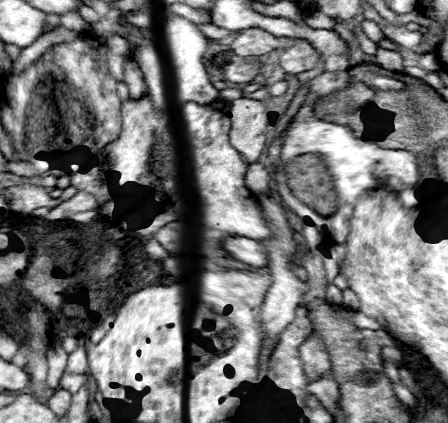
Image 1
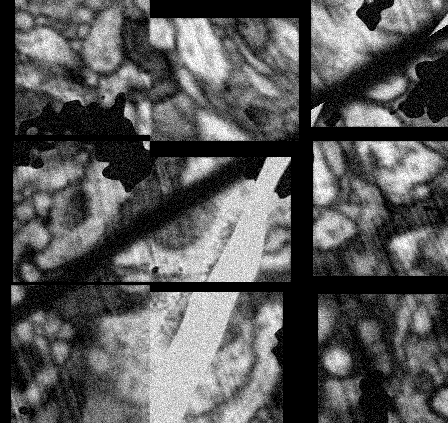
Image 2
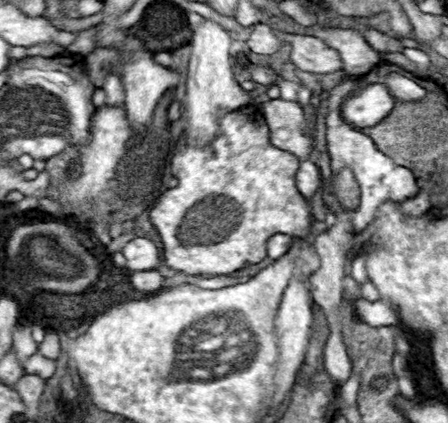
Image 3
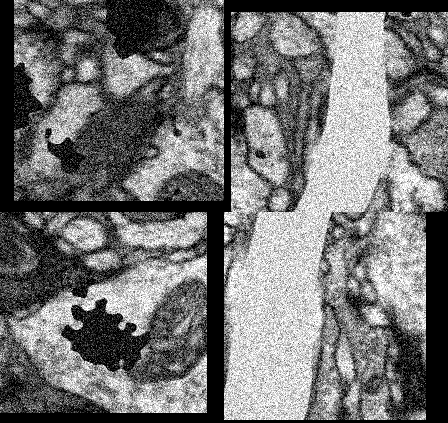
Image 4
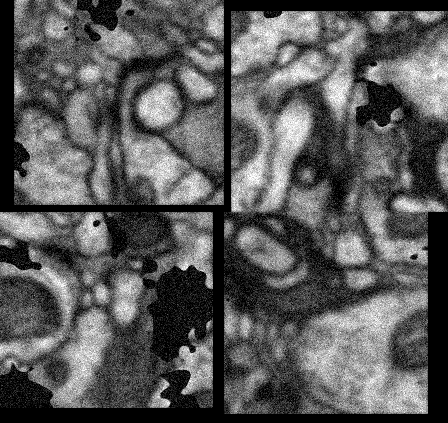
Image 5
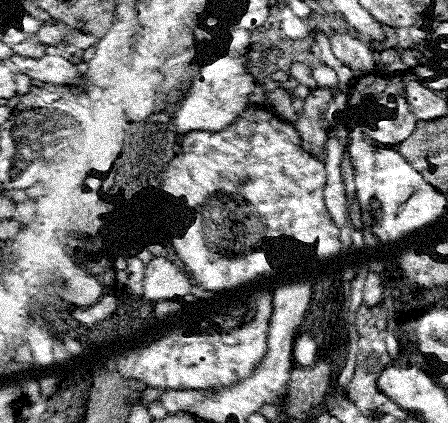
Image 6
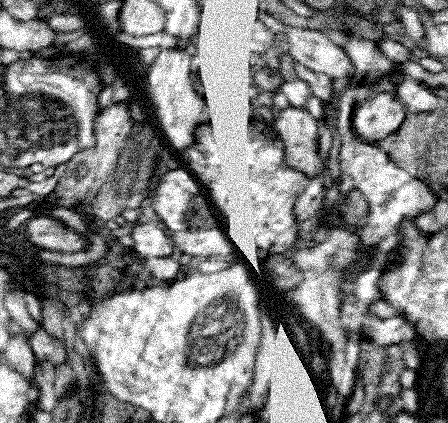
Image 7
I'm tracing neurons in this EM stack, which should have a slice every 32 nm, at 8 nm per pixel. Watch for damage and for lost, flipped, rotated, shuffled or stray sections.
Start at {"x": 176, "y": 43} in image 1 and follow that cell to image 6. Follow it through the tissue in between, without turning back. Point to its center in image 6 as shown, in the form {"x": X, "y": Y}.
{"x": 219, "y": 92}

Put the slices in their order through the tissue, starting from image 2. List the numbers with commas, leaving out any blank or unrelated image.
2, 6, 5, 7, 3, 4, 1

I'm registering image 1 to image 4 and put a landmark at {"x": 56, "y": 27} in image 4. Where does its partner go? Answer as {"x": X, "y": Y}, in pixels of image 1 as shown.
{"x": 105, "y": 34}

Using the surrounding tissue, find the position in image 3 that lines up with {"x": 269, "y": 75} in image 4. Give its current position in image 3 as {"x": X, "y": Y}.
{"x": 290, "y": 83}

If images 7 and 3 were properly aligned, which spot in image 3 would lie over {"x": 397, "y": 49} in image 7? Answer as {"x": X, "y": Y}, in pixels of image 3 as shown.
{"x": 384, "y": 40}

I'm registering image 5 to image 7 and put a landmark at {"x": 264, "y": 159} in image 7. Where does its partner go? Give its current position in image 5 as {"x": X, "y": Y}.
{"x": 45, "y": 138}

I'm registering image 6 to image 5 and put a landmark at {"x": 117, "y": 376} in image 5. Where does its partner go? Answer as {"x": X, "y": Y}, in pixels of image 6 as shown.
{"x": 132, "y": 164}

